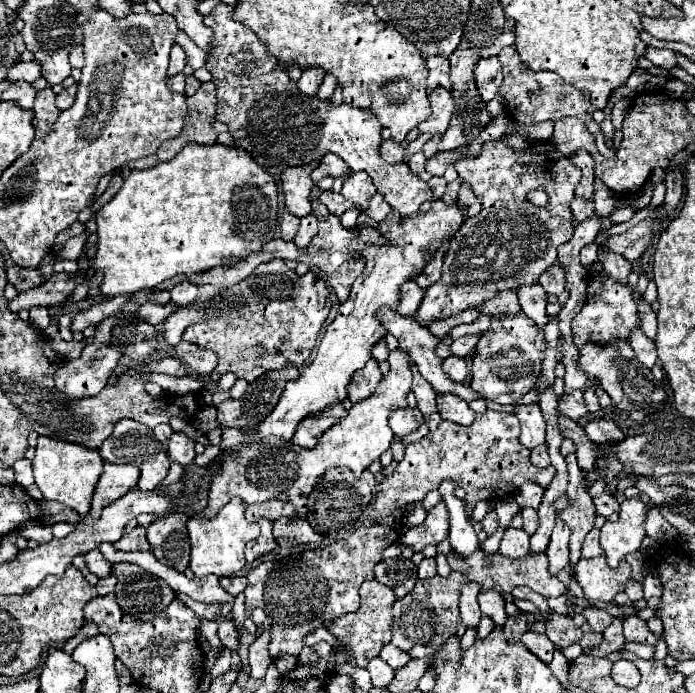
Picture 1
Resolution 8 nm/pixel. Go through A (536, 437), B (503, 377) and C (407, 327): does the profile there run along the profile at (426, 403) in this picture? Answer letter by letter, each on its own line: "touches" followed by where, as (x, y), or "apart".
A: apart
B: apart
C: touches (424, 377)

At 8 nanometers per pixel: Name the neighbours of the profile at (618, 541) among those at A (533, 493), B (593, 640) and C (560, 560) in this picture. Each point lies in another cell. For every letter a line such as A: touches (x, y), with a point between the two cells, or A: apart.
A: apart
B: apart
C: apart

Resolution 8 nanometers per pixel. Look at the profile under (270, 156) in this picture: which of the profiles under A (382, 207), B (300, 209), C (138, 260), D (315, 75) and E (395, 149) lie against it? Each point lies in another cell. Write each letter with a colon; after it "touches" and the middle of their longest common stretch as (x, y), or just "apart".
A: touches (385, 200)
B: touches (301, 165)
C: touches (250, 156)
D: touches (303, 93)
E: touches (384, 159)

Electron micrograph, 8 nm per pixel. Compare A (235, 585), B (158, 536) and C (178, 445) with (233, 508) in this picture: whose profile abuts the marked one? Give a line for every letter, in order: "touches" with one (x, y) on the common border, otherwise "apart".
A: touches (230, 575)
B: touches (189, 541)
C: apart

